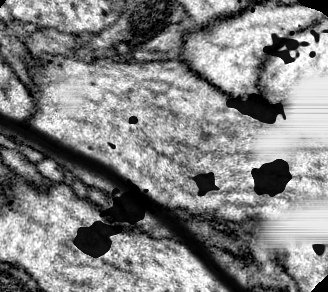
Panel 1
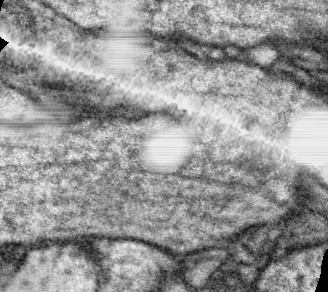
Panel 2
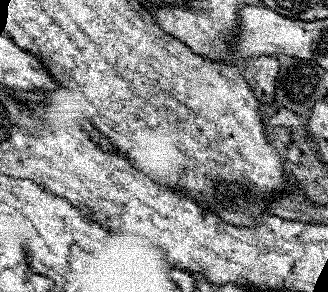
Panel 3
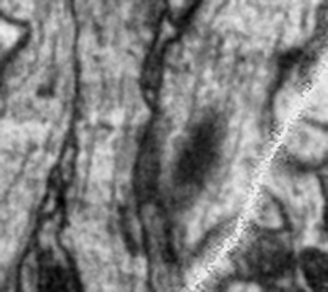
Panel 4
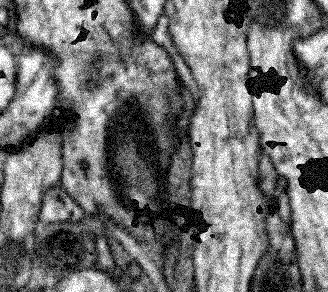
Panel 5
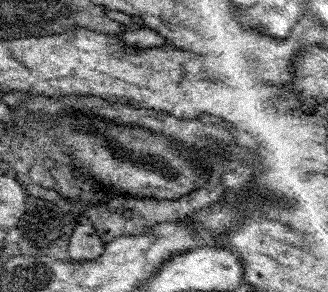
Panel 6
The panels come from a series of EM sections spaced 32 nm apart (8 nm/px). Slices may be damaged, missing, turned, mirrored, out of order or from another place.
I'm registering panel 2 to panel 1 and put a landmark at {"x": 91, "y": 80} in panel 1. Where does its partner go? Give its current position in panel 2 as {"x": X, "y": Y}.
{"x": 257, "y": 209}

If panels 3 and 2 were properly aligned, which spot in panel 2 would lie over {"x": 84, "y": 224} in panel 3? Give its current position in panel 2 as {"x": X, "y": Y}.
{"x": 151, "y": 31}

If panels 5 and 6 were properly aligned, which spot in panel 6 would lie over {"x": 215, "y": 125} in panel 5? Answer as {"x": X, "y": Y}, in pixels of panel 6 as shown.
{"x": 192, "y": 96}

